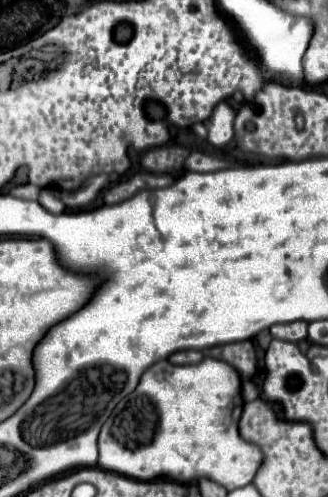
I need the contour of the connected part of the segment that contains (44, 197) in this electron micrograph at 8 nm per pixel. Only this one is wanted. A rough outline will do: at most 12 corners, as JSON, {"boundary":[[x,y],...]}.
{"boundary":[[49,191],[41,193],[39,203],[51,213],[63,213],[63,205]]}

